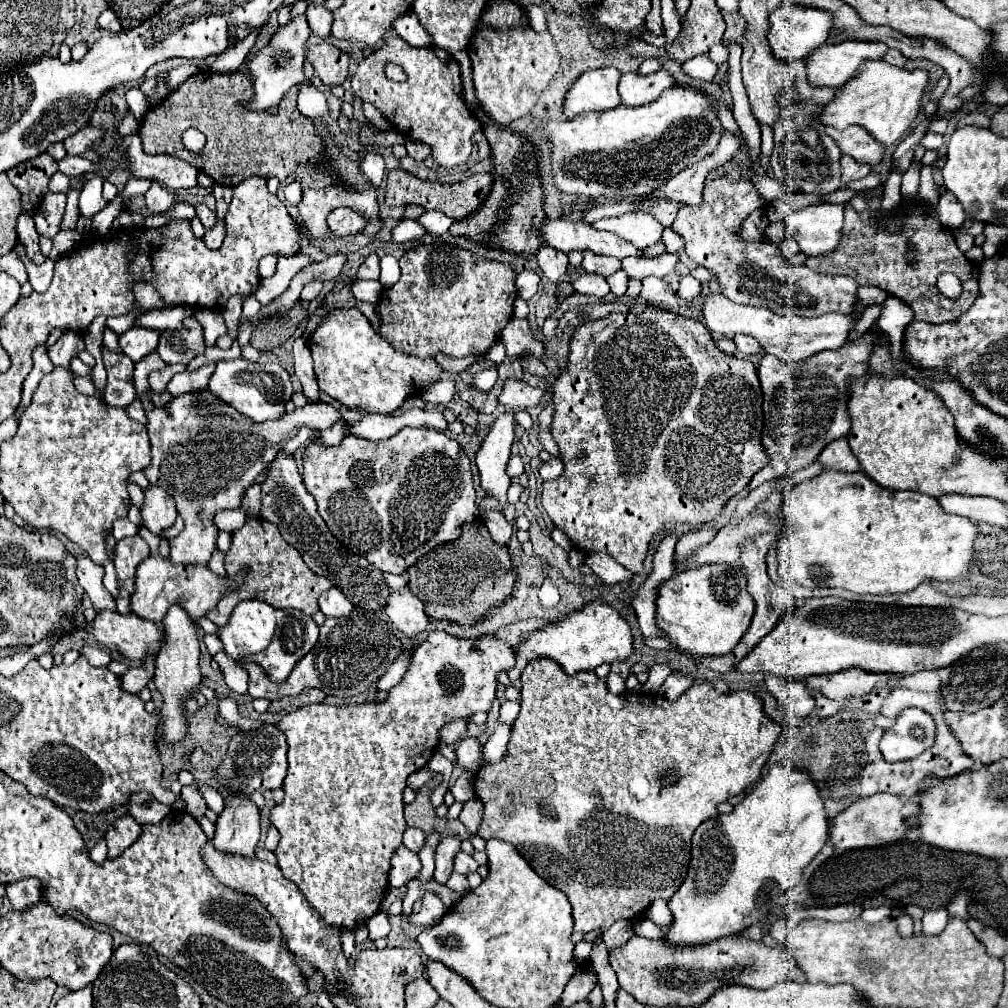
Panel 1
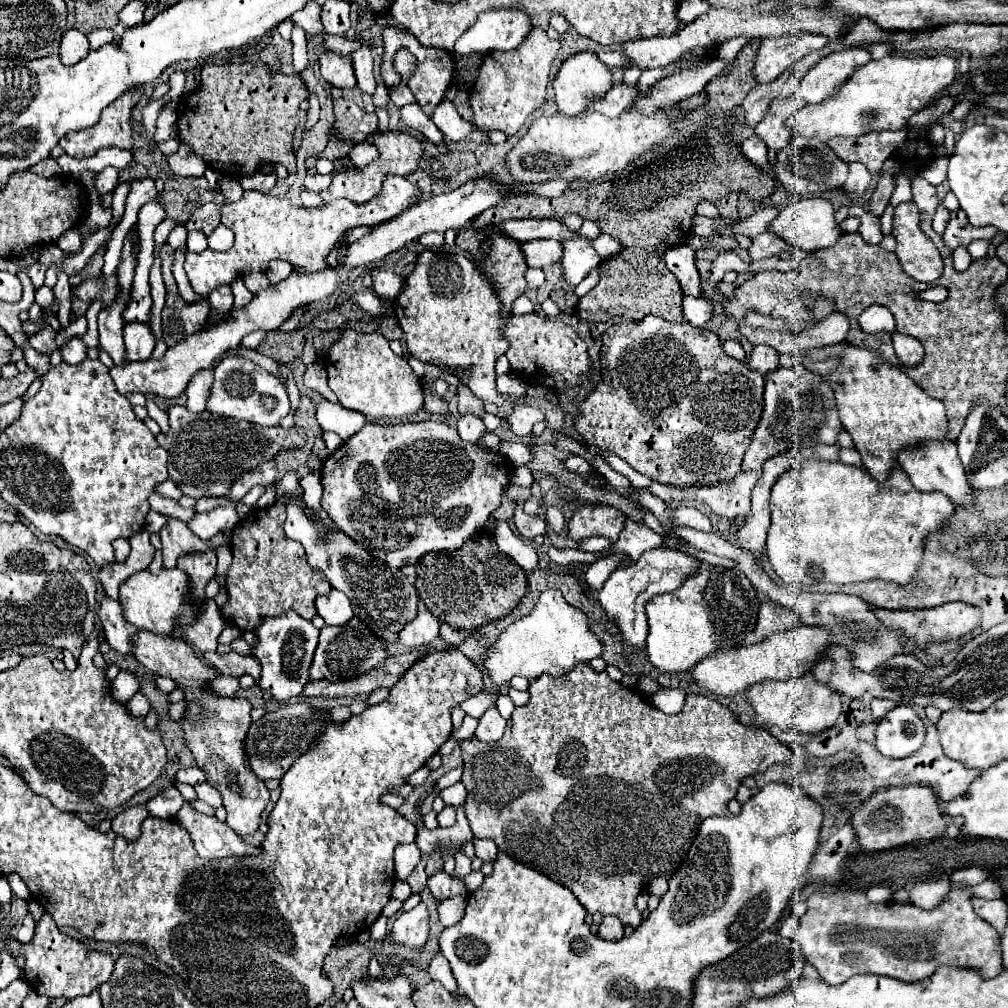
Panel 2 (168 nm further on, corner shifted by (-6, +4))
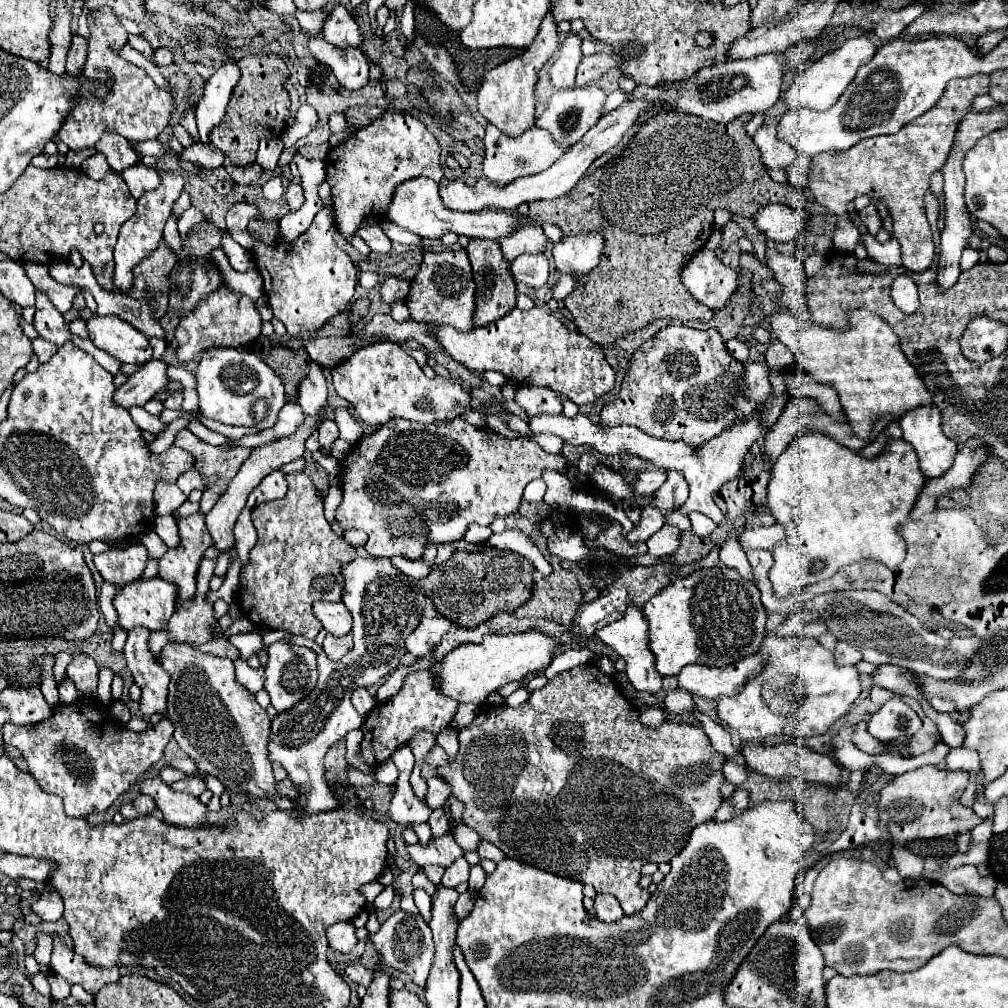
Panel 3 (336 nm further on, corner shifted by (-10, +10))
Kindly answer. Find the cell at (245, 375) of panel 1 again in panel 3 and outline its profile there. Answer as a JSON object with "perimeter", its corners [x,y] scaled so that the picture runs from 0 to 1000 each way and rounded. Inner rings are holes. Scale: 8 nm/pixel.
{"perimeter":[[[207,345],[207,347],[203,347],[201,353],[199,353],[199,357],[197,357],[197,365],[195,365],[193,377],[195,377],[195,393],[197,393],[197,409],[199,409],[199,413],[209,415],[209,417],[215,417],[215,419],[221,419],[221,421],[245,423],[245,425],[257,425],[257,427],[261,427],[261,425],[271,425],[273,419],[275,419],[275,411],[277,411],[277,407],[281,405],[281,401],[283,401],[283,387],[281,387],[279,375],[277,375],[259,355],[255,355],[255,353],[253,353],[251,349],[247,349],[247,347],[243,347],[243,349],[239,349],[239,345]]]}

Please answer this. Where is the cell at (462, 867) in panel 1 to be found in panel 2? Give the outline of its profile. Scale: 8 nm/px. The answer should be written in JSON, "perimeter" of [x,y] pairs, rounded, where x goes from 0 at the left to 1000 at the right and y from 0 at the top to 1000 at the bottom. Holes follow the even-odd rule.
{"perimeter":[[[455,843],[455,845],[451,847],[451,865],[449,865],[449,869],[461,871],[465,865],[467,865],[467,851],[463,851],[463,849],[459,847],[459,843]]]}

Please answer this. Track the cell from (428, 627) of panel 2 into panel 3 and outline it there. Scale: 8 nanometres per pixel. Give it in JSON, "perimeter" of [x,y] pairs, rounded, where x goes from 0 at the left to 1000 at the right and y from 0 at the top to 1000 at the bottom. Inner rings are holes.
{"perimeter":[[[420,611],[416,621],[402,635],[404,647],[408,647],[414,653],[420,653],[430,645],[430,641],[438,637],[438,631],[443,629],[445,623],[447,623],[447,617],[439,611],[432,611],[432,613]]]}

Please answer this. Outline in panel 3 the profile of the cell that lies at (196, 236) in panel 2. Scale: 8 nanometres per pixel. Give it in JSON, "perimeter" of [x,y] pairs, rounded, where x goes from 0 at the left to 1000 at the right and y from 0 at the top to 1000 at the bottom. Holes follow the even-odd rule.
{"perimeter":[[[211,248],[211,256],[217,264],[217,268],[221,270],[221,276],[223,276],[223,284],[229,284],[233,290],[237,288],[239,292],[245,292],[247,296],[255,298],[257,294],[261,294],[261,274],[257,272],[257,268],[249,268],[249,270],[243,270],[243,272],[237,272],[233,270],[229,264],[227,264],[227,258],[225,254],[221,252],[221,248]]]}

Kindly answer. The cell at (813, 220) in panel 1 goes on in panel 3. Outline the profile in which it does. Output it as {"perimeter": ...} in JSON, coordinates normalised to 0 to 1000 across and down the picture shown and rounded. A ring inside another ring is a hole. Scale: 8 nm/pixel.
{"perimeter":[[[761,202],[747,214],[749,224],[759,236],[767,240],[783,240],[793,232],[799,216],[793,216],[793,208],[777,202]]]}

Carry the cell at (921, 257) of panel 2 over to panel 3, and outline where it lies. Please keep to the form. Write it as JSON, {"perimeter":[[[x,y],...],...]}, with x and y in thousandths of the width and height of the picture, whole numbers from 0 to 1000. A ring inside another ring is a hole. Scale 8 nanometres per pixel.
{"perimeter":[[[969,73],[955,79],[943,79],[930,105],[914,113],[904,123],[896,125],[892,133],[860,137],[834,153],[807,155],[803,169],[803,188],[809,198],[828,212],[838,212],[840,202],[850,194],[874,198],[886,218],[886,234],[890,234],[896,252],[896,264],[906,270],[916,270],[926,260],[926,233],[916,206],[916,196],[922,177],[932,169],[941,153],[941,141],[949,129],[949,121],[961,111],[967,95],[979,93],[981,75]]]}

